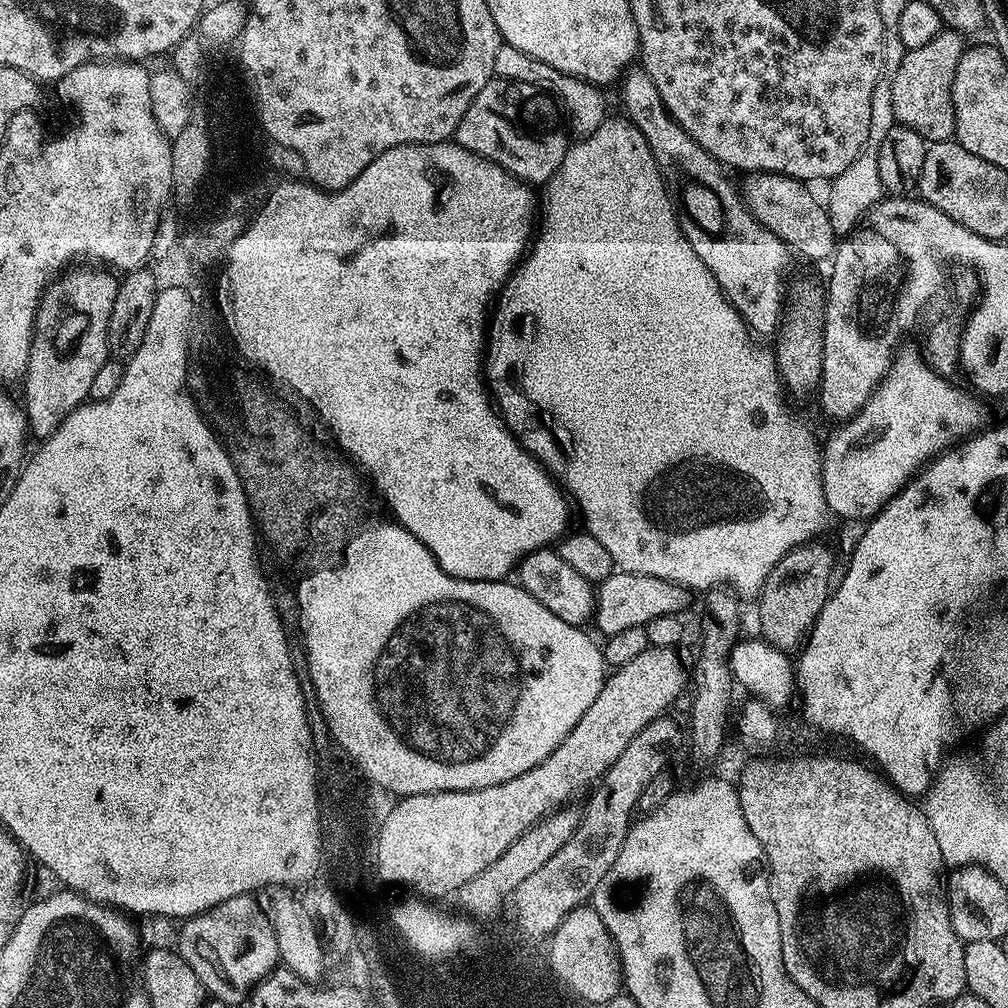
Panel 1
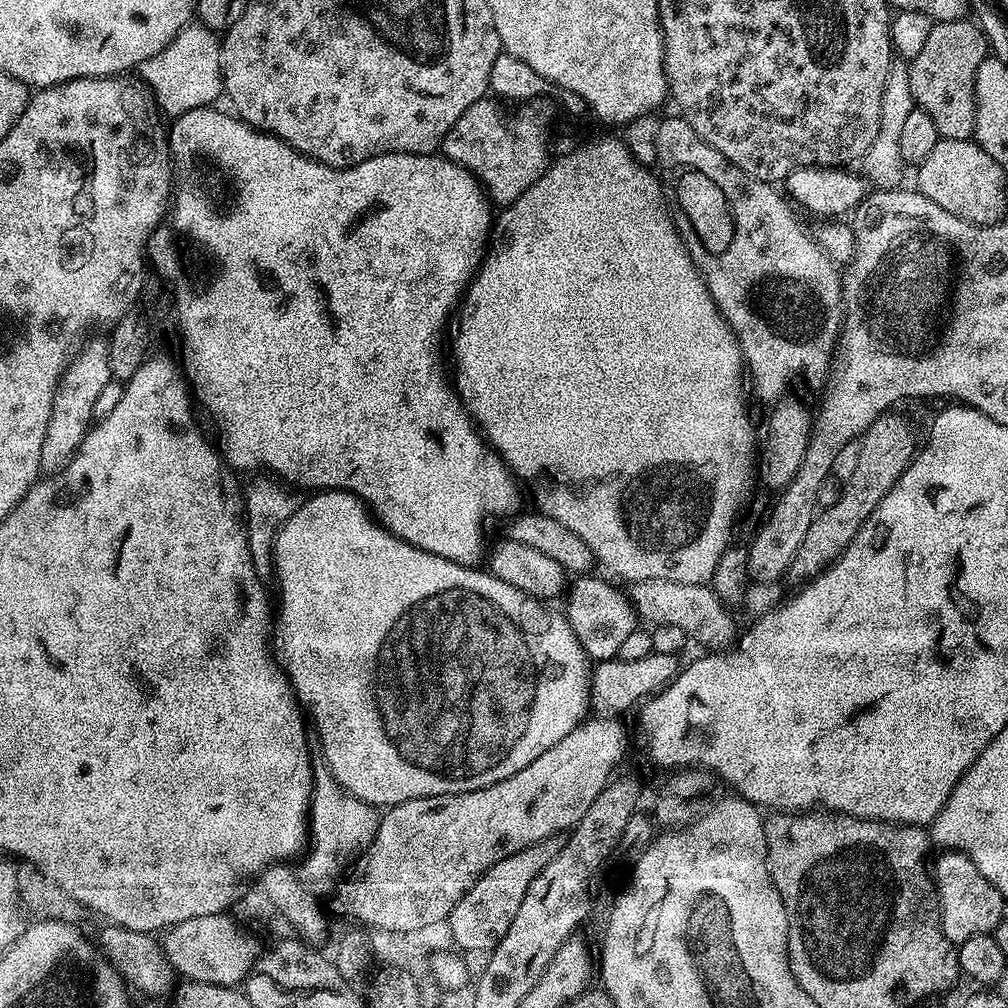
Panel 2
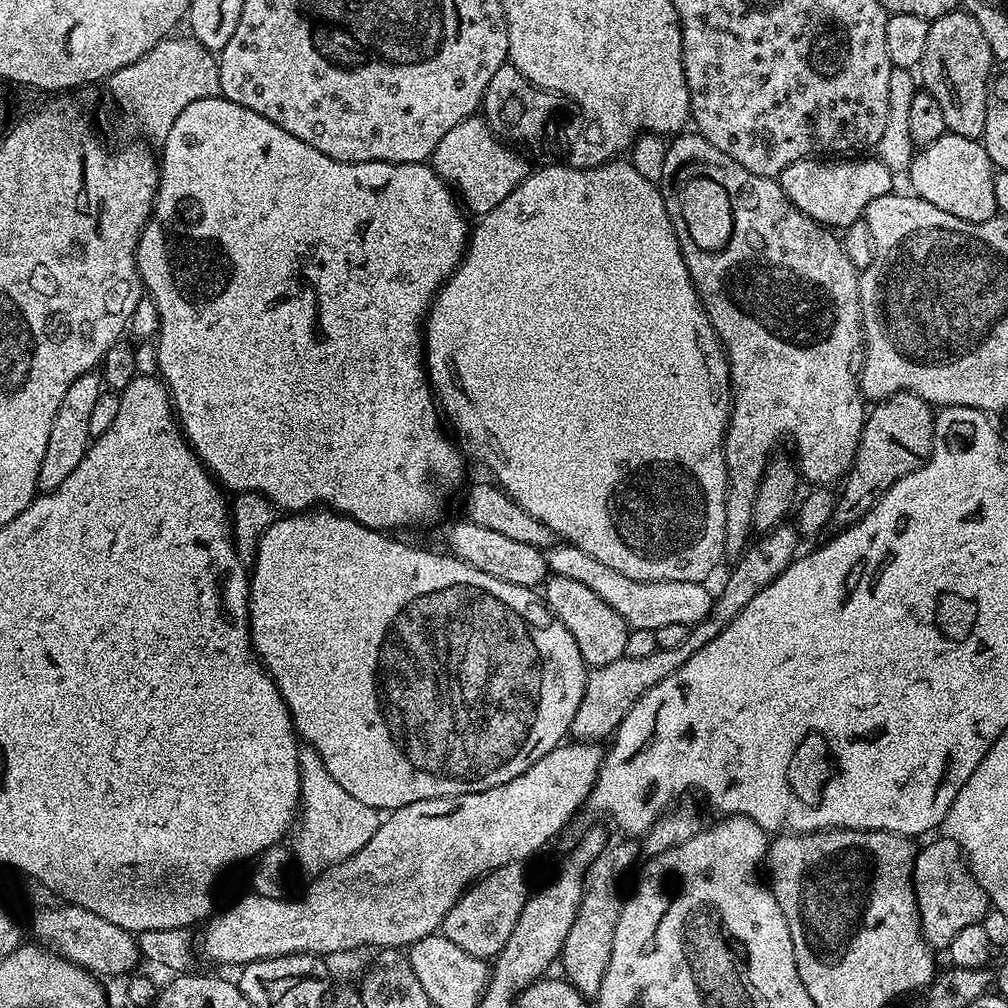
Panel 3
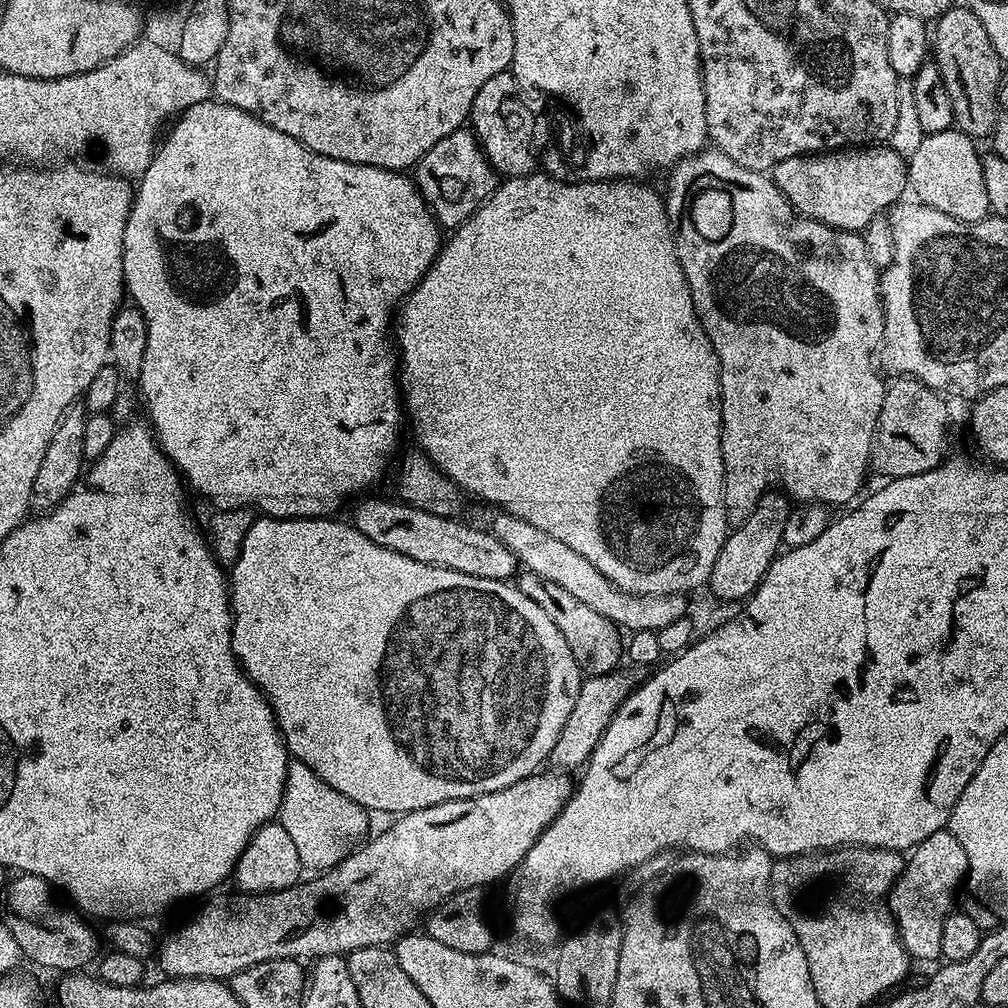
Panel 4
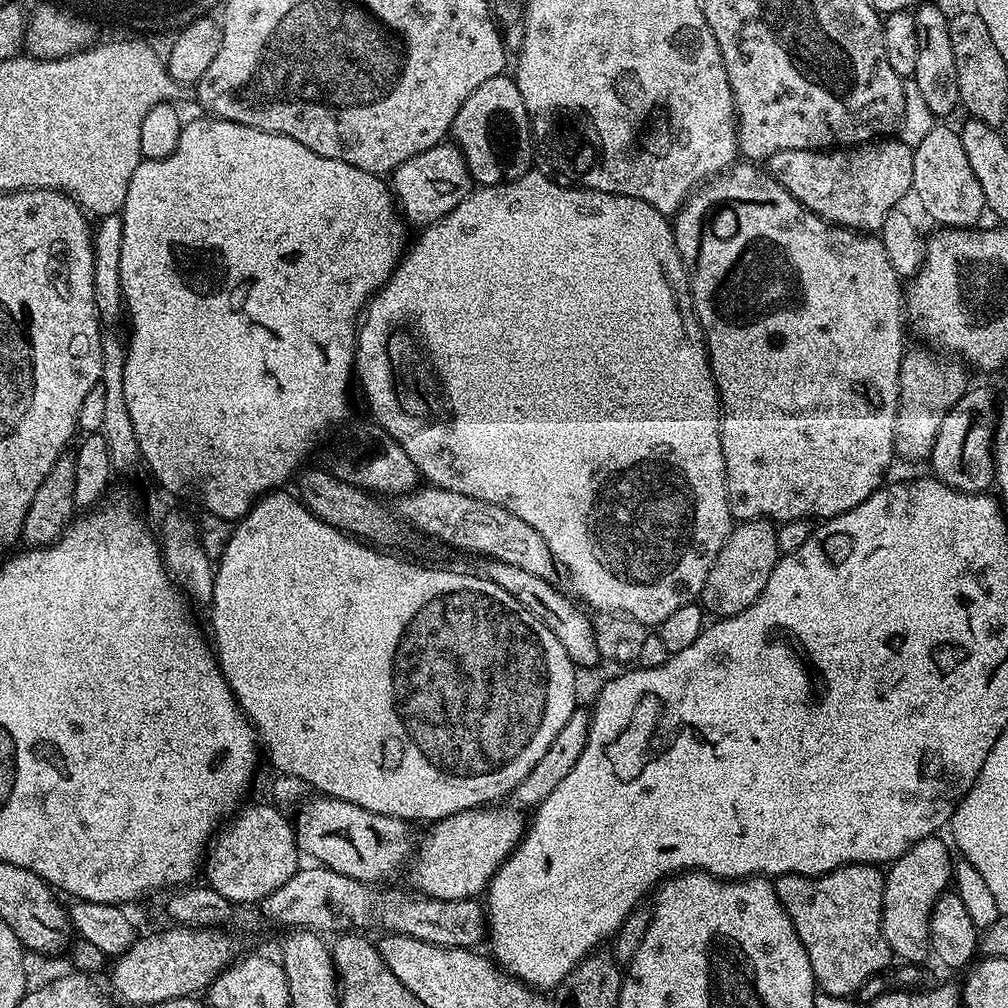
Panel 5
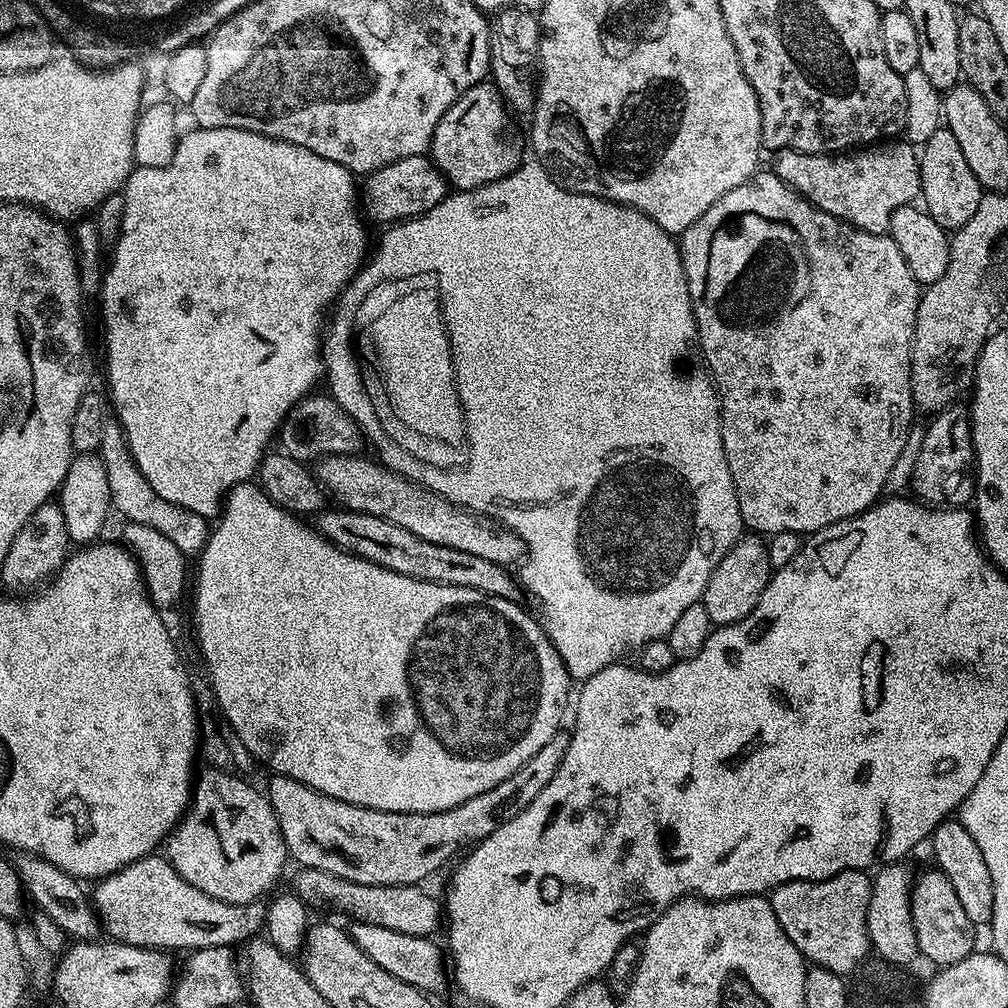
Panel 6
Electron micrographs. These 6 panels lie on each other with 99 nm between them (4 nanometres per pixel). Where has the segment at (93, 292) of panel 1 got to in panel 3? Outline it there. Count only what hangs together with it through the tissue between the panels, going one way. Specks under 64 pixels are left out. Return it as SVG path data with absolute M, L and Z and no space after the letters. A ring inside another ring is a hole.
M95 371L82 374L74 382L70 382L70 390L66 390L66 398L62 398L62 406L58 406L58 414L54 414L54 422L50 426L50 442L46 442L46 458L42 458L42 466L38 470L37 489L41 493L52 492L70 474L74 474L78 462L88 452L90 443L90 414L94 410L94 402L98 402L102 391L102 380Z

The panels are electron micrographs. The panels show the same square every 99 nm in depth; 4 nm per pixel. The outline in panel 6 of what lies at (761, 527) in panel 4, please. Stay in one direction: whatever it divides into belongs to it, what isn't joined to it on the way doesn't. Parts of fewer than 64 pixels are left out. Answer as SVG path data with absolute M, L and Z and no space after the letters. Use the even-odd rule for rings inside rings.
M756 534L741 535L733 548L724 553L714 574L710 574L710 582L706 582L702 603L706 606L706 614L710 614L713 625L733 624L746 618L746 614L750 614L754 606L758 606L758 598L762 598L762 590L766 590L773 571L767 543Z

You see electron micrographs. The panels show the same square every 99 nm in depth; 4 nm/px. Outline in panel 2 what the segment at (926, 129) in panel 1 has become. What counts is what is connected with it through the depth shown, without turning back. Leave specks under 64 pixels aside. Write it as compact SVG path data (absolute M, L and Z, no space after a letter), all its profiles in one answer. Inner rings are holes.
M971 19L942 20L933 23L922 51L908 65L909 92L915 107L925 112L934 122L937 137L946 140L970 140L976 131L976 71L990 52L990 40L980 28L979 23Z

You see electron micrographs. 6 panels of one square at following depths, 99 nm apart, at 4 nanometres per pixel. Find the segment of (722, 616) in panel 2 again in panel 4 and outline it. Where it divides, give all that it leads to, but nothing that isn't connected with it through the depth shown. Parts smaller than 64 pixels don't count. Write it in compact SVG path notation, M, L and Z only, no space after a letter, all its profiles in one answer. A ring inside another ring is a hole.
M500 510L492 520L490 533L510 554L514 554L517 565L523 566L527 571L538 574L550 582L558 582L562 590L567 590L573 598L578 598L585 606L592 607L596 613L602 614L602 618L610 618L621 629L629 633L650 630L657 632L662 626L670 626L670 622L678 622L685 619L688 611L688 600L679 592L669 596L639 596L633 592L623 592L619 586L610 582L578 550L566 546L566 542L558 542L554 534L546 534L546 530L538 530L530 526L517 516L511 516L508 511Z

